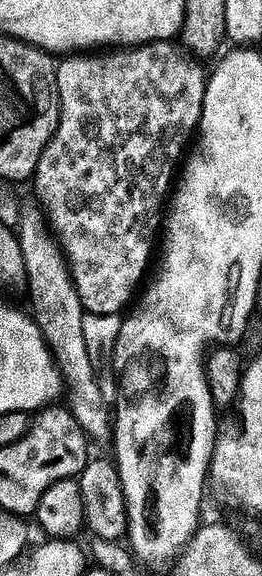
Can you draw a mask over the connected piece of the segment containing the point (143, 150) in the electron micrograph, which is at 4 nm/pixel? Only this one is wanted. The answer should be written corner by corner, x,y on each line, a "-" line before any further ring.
152,41
149,45
121,47
116,51
85,51
80,55
69,55
57,66
61,118
59,119
59,127
55,131
47,151
43,151
43,159
39,159
39,167
35,178
38,197
36,197
36,200
41,208
45,210
45,216
49,219
50,230
60,241
61,250
65,253
70,266
78,274
81,272
89,280
89,297
87,293
84,302
86,310
90,314
95,316
124,314
142,288
141,280
144,279
145,272
149,269
149,260
153,257
153,244
156,241
158,244
159,230
163,225
163,214
166,212
167,202
170,200
171,190
174,188
175,178
179,173
179,166
182,164
195,134
201,127
203,103
209,86
207,69
205,73
204,67
201,65
204,64
198,58
186,52
180,44
173,41

